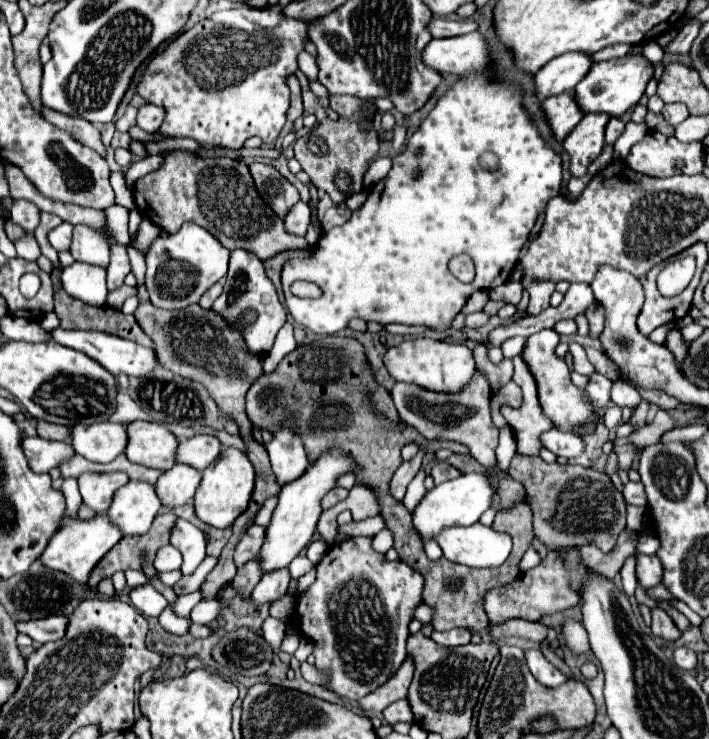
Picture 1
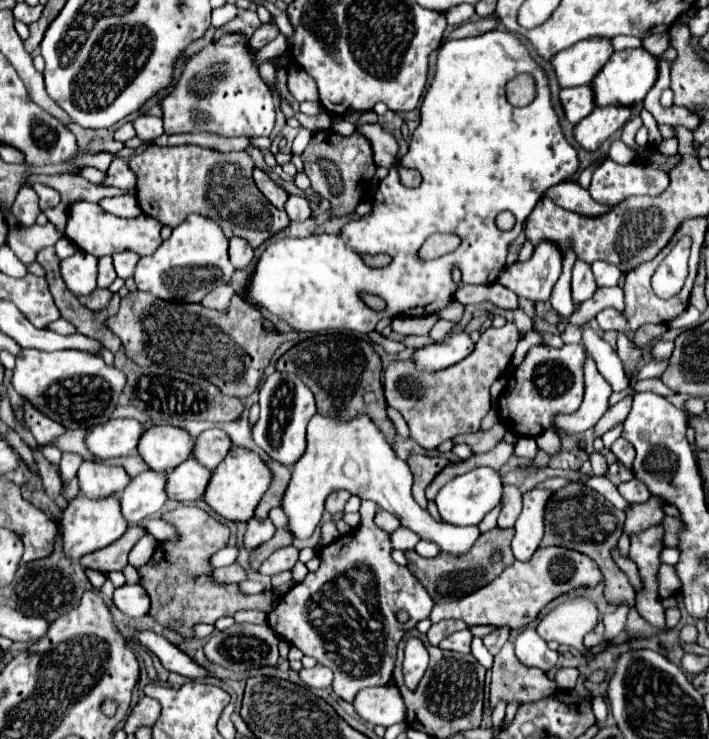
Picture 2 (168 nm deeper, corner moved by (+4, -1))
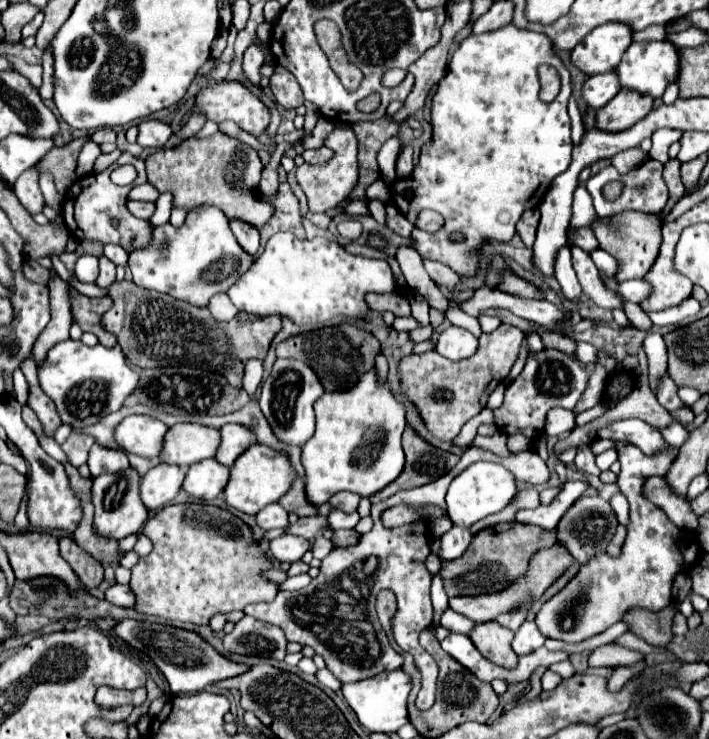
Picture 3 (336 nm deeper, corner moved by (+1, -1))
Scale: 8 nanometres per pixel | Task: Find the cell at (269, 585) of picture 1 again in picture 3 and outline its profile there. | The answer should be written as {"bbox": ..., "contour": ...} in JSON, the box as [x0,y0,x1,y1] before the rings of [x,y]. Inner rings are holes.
{"bbox":[270,535,310,563],"contour":[[[282,535],[274,541],[270,541],[270,551],[272,551],[272,559],[284,563],[292,563],[302,559],[302,555],[310,549],[310,543],[302,537],[294,537],[294,535]]]}

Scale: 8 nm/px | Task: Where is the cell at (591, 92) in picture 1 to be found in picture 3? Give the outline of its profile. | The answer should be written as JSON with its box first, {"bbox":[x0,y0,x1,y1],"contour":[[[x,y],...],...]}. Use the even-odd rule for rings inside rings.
{"bbox":[614,41,678,99],"contour":[[[650,41],[650,43],[632,43],[620,65],[614,69],[622,89],[634,89],[636,93],[650,95],[654,99],[662,97],[668,83],[676,81],[678,77],[678,49],[668,41]]]}

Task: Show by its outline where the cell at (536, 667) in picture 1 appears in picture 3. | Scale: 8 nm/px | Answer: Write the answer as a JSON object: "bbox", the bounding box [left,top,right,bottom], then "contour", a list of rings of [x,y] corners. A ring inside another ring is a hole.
{"bbox":[512,621,546,655],"contour":[[[524,621],[522,627],[516,631],[516,637],[512,641],[512,649],[518,655],[526,655],[526,653],[532,653],[534,649],[542,647],[544,641],[546,641],[546,637],[540,633],[536,623],[534,621]]]}

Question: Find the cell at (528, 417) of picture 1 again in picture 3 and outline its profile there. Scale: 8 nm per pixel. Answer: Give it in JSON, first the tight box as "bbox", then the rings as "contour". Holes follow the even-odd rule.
{"bbox":[494,349,596,441],"contour":[[[542,349],[538,353],[530,353],[524,365],[524,371],[512,381],[512,385],[506,387],[502,407],[494,411],[498,429],[508,435],[522,433],[532,441],[538,439],[544,431],[548,409],[552,407],[574,409],[584,389],[588,387],[588,379],[594,373],[594,369],[596,369],[594,363],[588,363],[582,367],[574,357],[568,357],[558,349]]]}

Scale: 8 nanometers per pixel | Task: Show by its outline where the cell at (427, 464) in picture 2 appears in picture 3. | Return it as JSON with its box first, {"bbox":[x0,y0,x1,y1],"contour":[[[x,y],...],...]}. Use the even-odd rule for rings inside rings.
{"bbox":[370,427,460,503],"contour":[[[406,427],[406,431],[404,431],[402,447],[406,453],[406,467],[404,467],[402,475],[392,485],[388,485],[380,493],[372,495],[370,497],[372,503],[384,501],[390,495],[394,495],[396,491],[414,489],[414,487],[430,483],[430,481],[446,475],[460,459],[454,453],[446,453],[446,451],[436,449],[430,443],[422,441],[410,427]]]}

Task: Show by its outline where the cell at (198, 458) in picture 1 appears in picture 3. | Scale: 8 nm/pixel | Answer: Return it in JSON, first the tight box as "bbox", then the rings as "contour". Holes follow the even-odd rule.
{"bbox":[214,425,256,467],"contour":[[[224,425],[220,433],[222,433],[222,441],[216,449],[214,459],[228,467],[236,461],[240,453],[244,453],[252,443],[256,443],[252,437],[252,431],[242,425]]]}

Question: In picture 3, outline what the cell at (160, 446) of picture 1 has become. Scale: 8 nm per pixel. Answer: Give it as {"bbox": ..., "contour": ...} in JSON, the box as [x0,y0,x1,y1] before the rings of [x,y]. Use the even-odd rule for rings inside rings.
{"bbox":[160,423,218,467],"contour":[[[178,423],[168,429],[168,435],[164,435],[160,461],[188,467],[202,459],[214,457],[218,445],[218,429],[208,429],[198,423]]]}

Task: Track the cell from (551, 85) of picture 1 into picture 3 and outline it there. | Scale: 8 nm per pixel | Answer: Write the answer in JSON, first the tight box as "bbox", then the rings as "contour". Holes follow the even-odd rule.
{"bbox":[572,23,632,75],"contour":[[[608,23],[600,25],[576,49],[572,49],[572,65],[580,69],[584,75],[598,75],[612,71],[620,59],[622,53],[632,43],[632,31],[624,23]]]}

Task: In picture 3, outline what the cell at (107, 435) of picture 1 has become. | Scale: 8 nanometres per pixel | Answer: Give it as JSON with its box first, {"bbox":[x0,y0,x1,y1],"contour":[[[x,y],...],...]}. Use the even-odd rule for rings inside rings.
{"bbox":[114,415,168,457],"contour":[[[130,415],[114,429],[118,449],[140,457],[158,457],[168,427],[150,415]]]}

